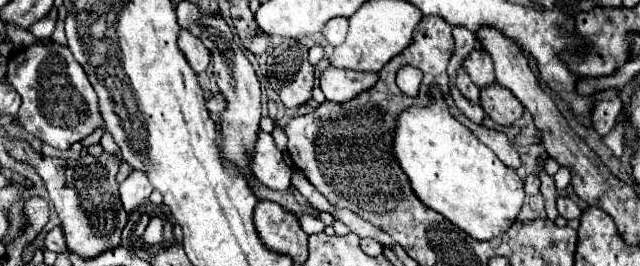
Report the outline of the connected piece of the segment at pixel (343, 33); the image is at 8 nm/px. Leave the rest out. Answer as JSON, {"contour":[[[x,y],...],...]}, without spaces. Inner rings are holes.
{"contour":[[[335,17],[331,21],[327,21],[323,35],[327,39],[327,43],[331,45],[341,45],[347,37],[347,29],[349,29],[349,21],[345,17]]]}

